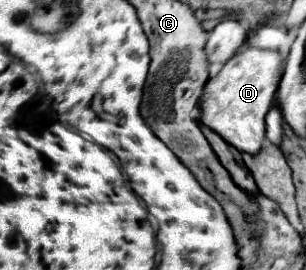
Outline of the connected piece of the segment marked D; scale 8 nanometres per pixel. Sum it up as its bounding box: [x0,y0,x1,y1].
[196,49,284,155]

